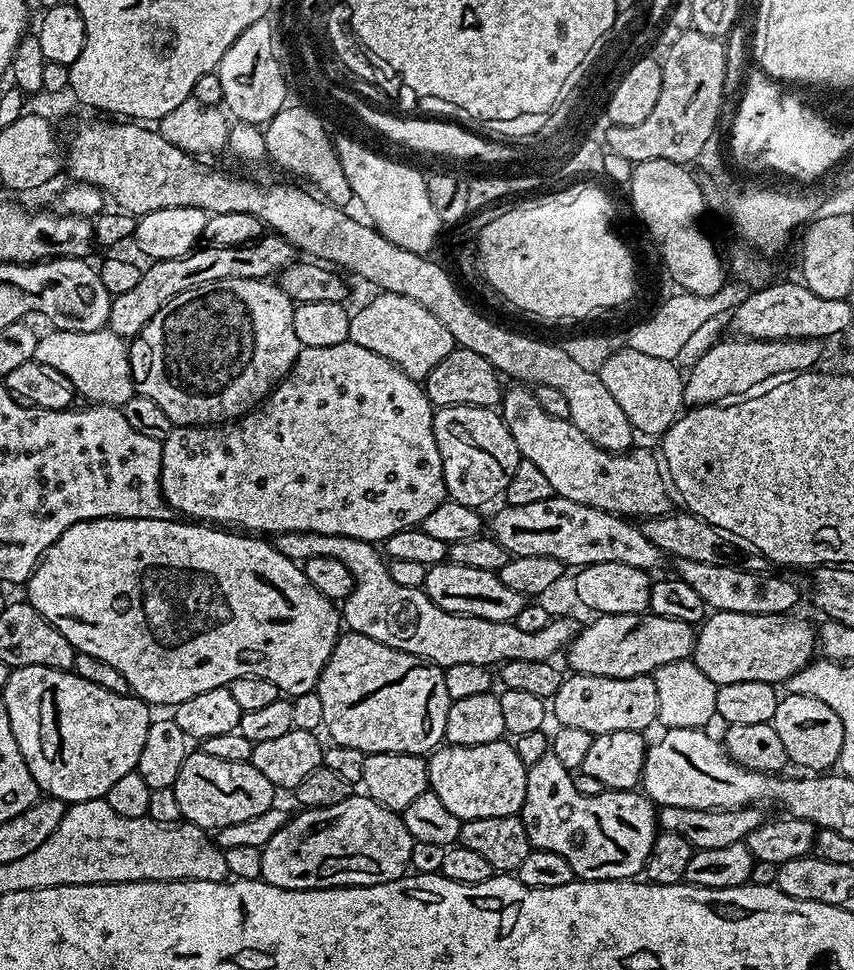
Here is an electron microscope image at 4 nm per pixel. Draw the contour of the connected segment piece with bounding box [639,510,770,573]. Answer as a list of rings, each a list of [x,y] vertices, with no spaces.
[[[687,510],[669,511],[663,516],[649,516],[639,525],[642,534],[658,546],[658,550],[665,556],[672,556],[673,561],[689,560],[690,562],[707,562],[709,566],[730,566],[747,572],[767,573],[770,562],[746,538],[730,530],[722,530],[722,526],[714,526],[702,518],[693,516]]]

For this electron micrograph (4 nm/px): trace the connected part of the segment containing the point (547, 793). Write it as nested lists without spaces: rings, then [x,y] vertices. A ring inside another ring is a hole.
[[[551,754],[527,765],[527,770],[526,798],[518,815],[526,826],[526,834],[533,848],[554,850],[554,854],[562,854],[562,858],[570,862],[573,877],[582,880],[631,880],[643,873],[658,831],[657,805],[643,791],[605,790],[597,796],[578,794],[578,790],[574,790],[573,773]]]

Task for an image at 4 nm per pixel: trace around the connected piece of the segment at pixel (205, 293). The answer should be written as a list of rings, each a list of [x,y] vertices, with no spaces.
[[[222,278],[214,282],[206,282],[202,286],[194,286],[194,290],[182,290],[136,336],[131,337],[128,344],[128,361],[132,367],[132,387],[135,395],[145,396],[155,402],[170,418],[173,426],[219,426],[225,422],[239,420],[241,416],[251,412],[257,404],[267,397],[268,393],[288,375],[292,363],[298,358],[301,350],[298,334],[294,334],[294,302],[280,288],[279,283],[271,279],[255,280],[254,278]]]

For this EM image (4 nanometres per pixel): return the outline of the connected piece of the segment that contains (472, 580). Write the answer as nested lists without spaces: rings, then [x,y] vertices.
[[[451,562],[431,565],[424,579],[423,590],[434,606],[452,615],[490,619],[492,622],[515,621],[518,610],[522,610],[526,603],[525,596],[510,590],[510,586],[502,582],[499,574],[474,570],[474,566],[458,566]]]

